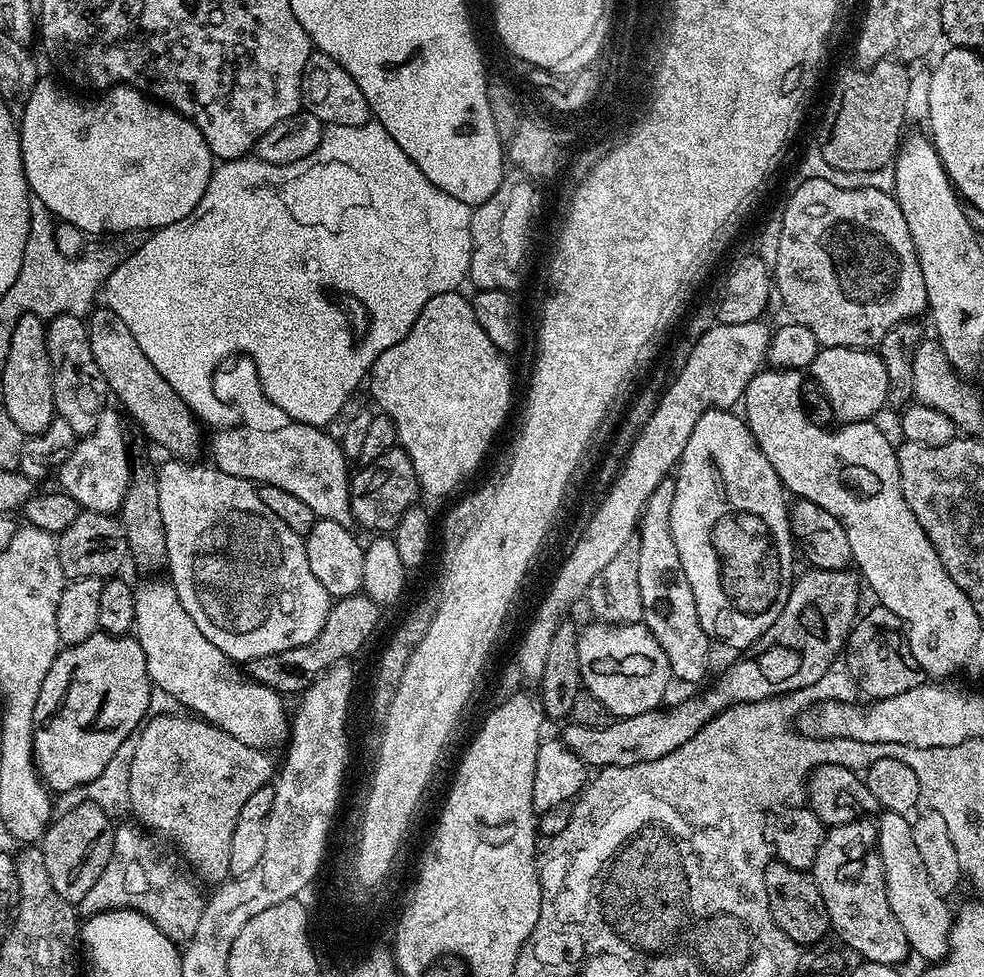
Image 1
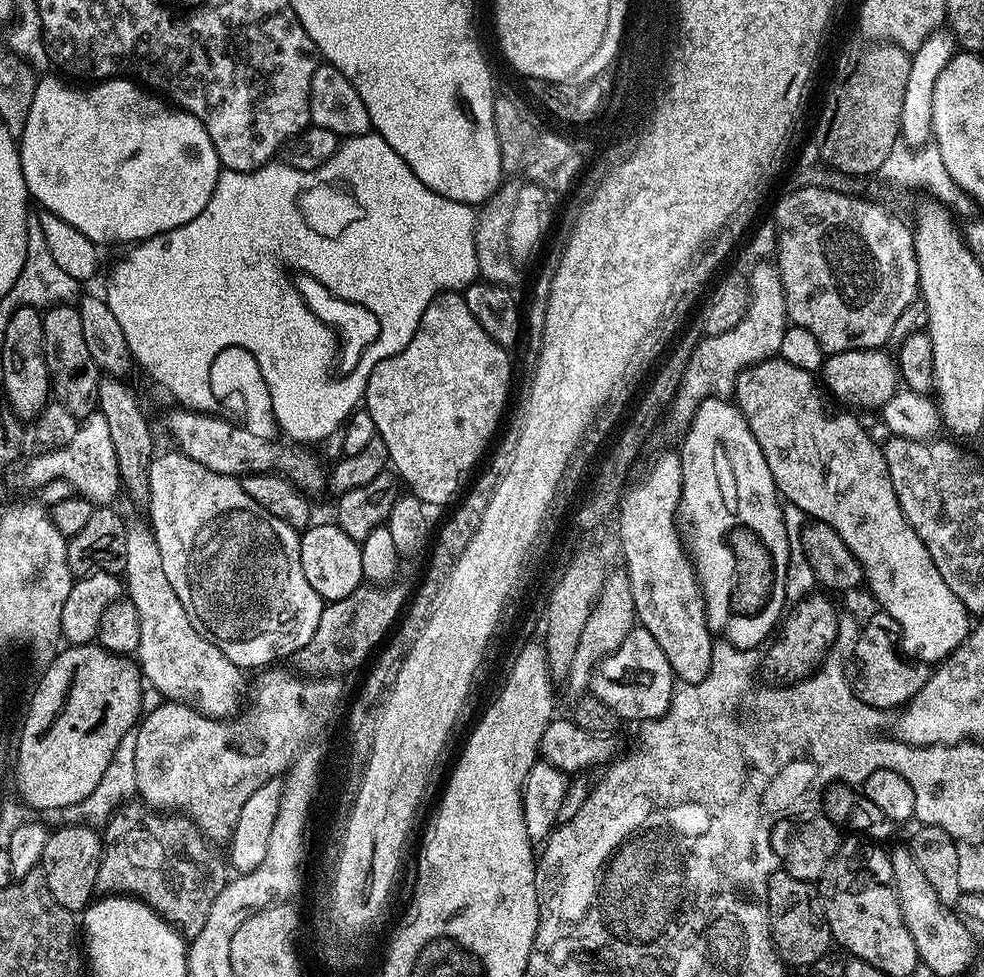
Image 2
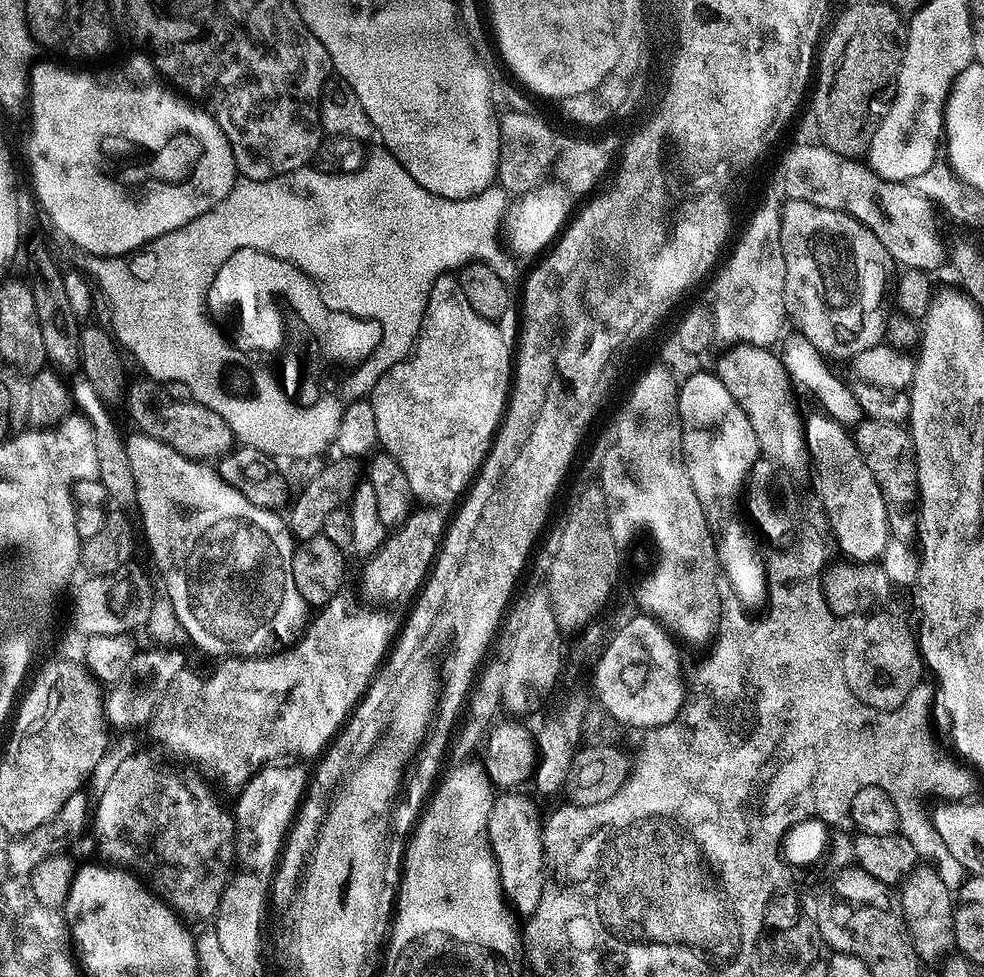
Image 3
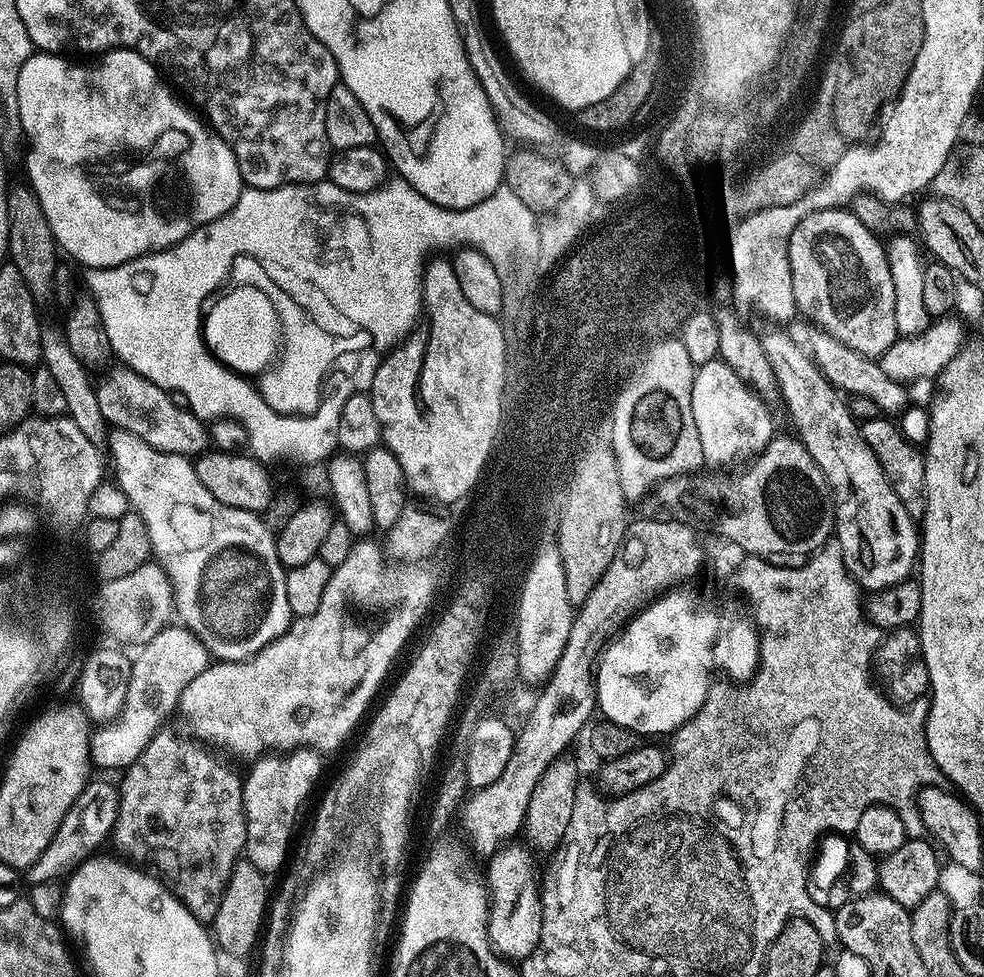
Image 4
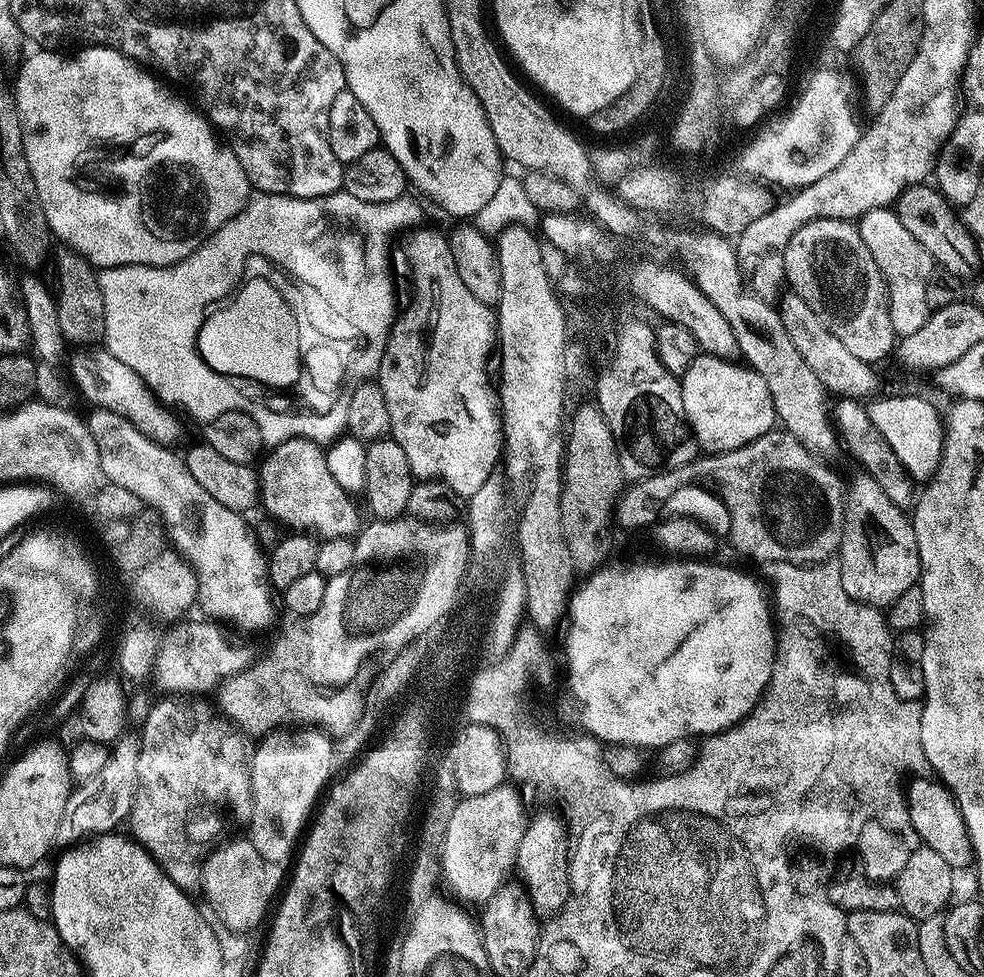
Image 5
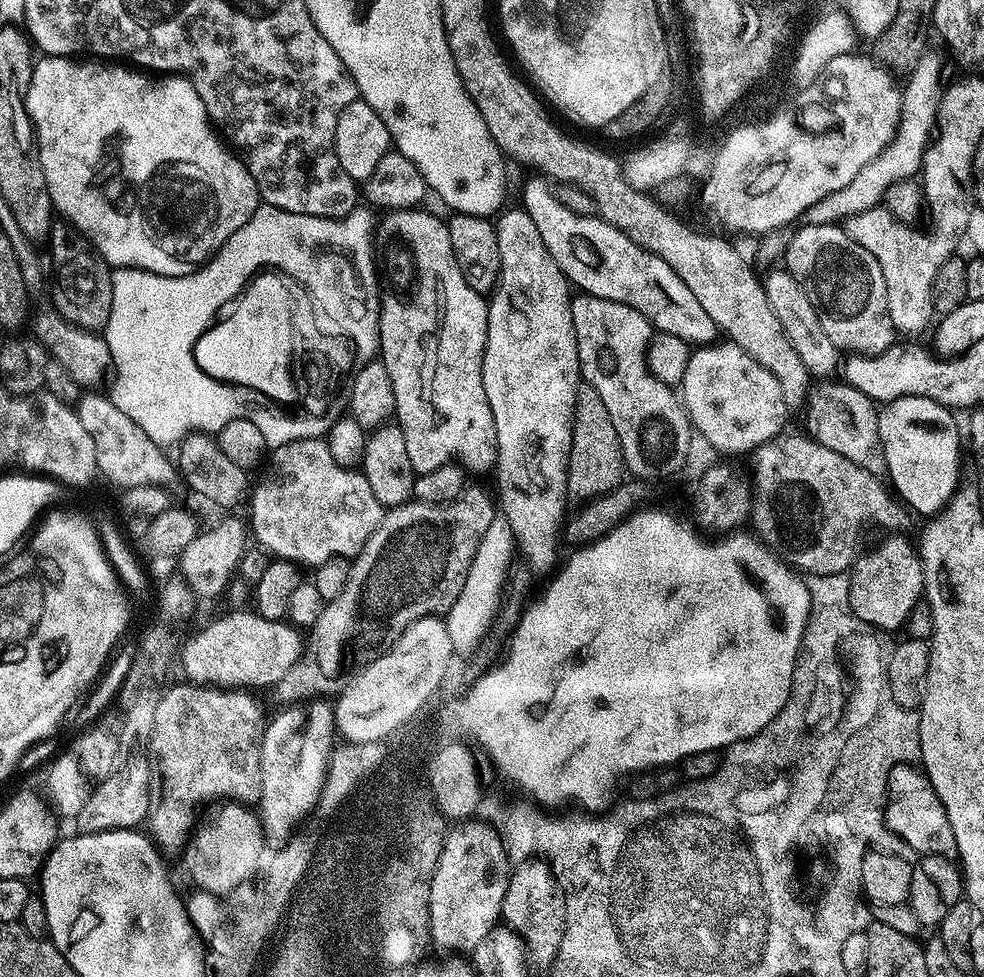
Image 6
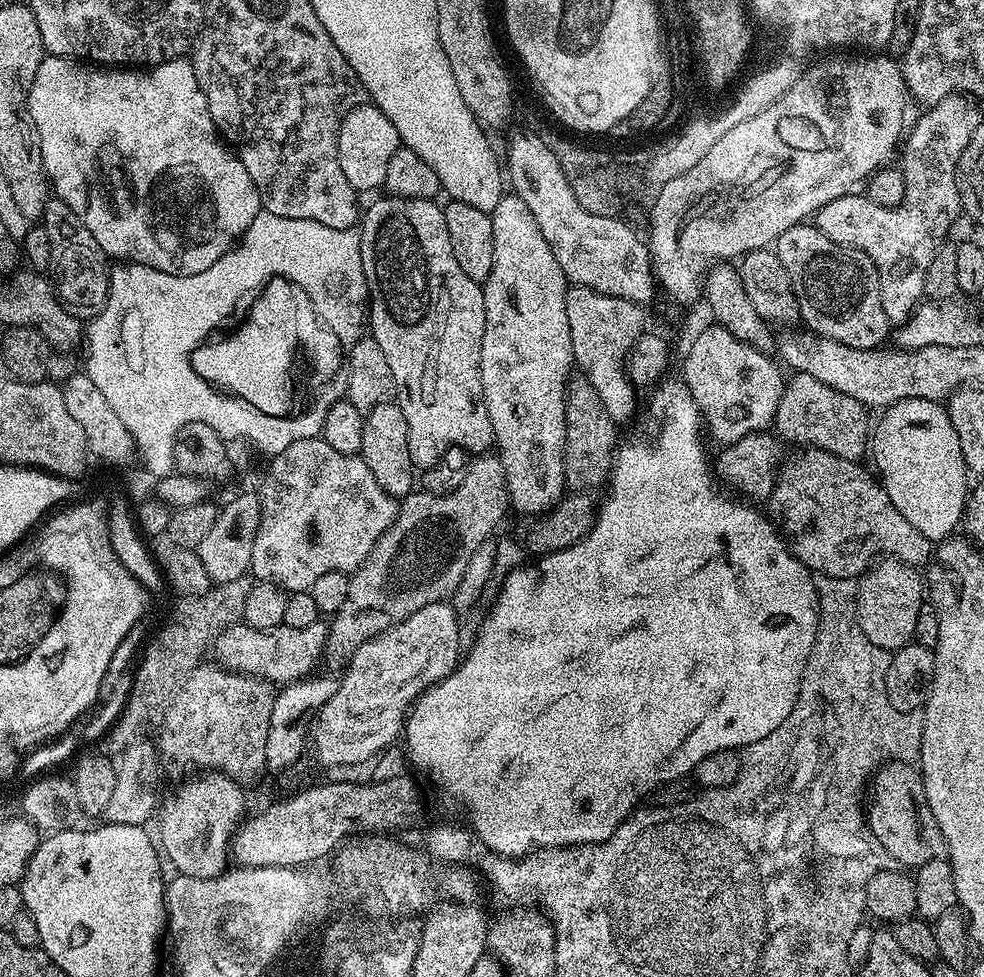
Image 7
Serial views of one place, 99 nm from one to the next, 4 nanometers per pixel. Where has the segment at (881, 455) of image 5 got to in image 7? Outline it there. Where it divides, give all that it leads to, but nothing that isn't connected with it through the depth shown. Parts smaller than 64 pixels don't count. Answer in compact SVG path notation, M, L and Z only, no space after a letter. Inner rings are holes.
M792 372L784 381L782 398L778 398L778 410L774 421L774 432L781 441L789 440L796 446L821 448L838 458L859 461L860 455L870 448L869 409L850 398L850 394L842 394L842 390L833 390L818 382L818 378L810 378L805 372Z

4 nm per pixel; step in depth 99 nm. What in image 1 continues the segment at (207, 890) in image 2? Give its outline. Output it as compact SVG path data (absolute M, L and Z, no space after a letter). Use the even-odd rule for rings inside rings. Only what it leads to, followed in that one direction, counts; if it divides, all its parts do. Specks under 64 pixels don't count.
M131 823L121 828L119 825L113 831L110 862L106 862L106 870L98 874L98 882L94 882L86 898L82 898L78 906L79 915L87 918L109 912L112 908L132 908L150 918L150 922L154 922L154 926L158 926L170 942L178 946L186 945L190 938L194 938L194 930L198 930L206 903L205 893L200 893L201 885L195 879L187 880L170 861L156 856L153 837L139 823Z

